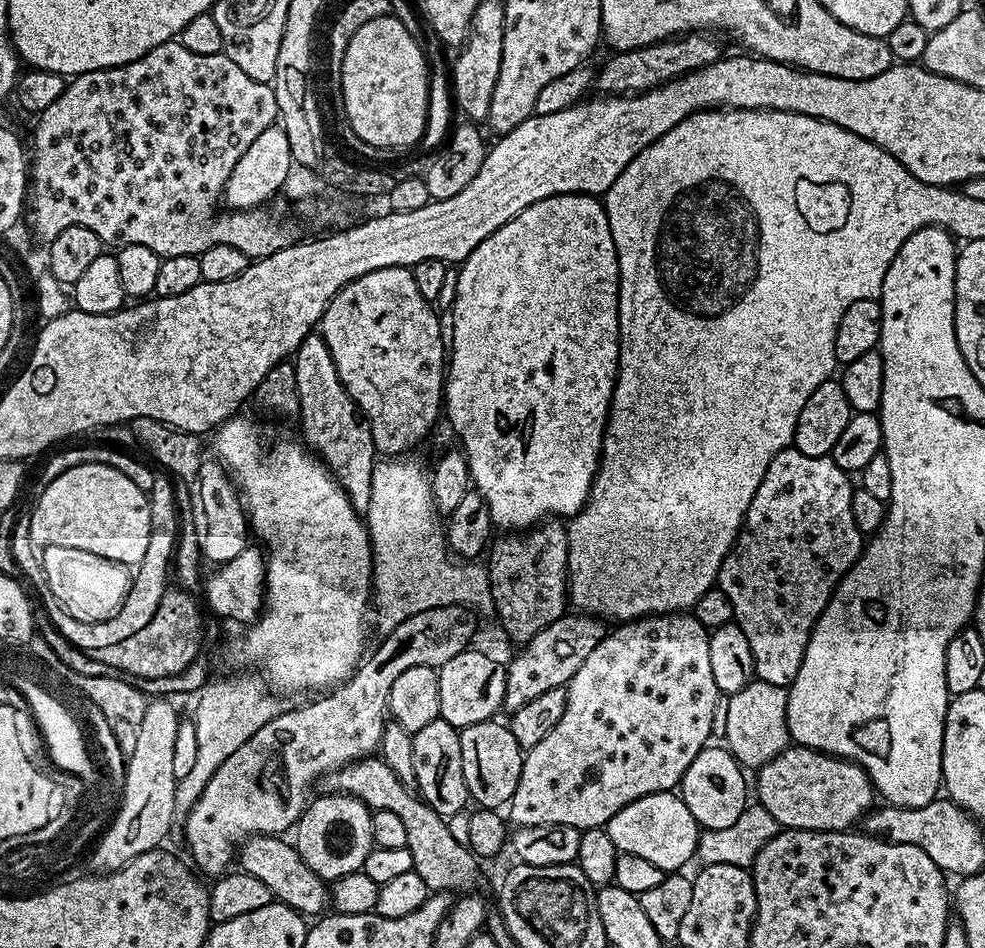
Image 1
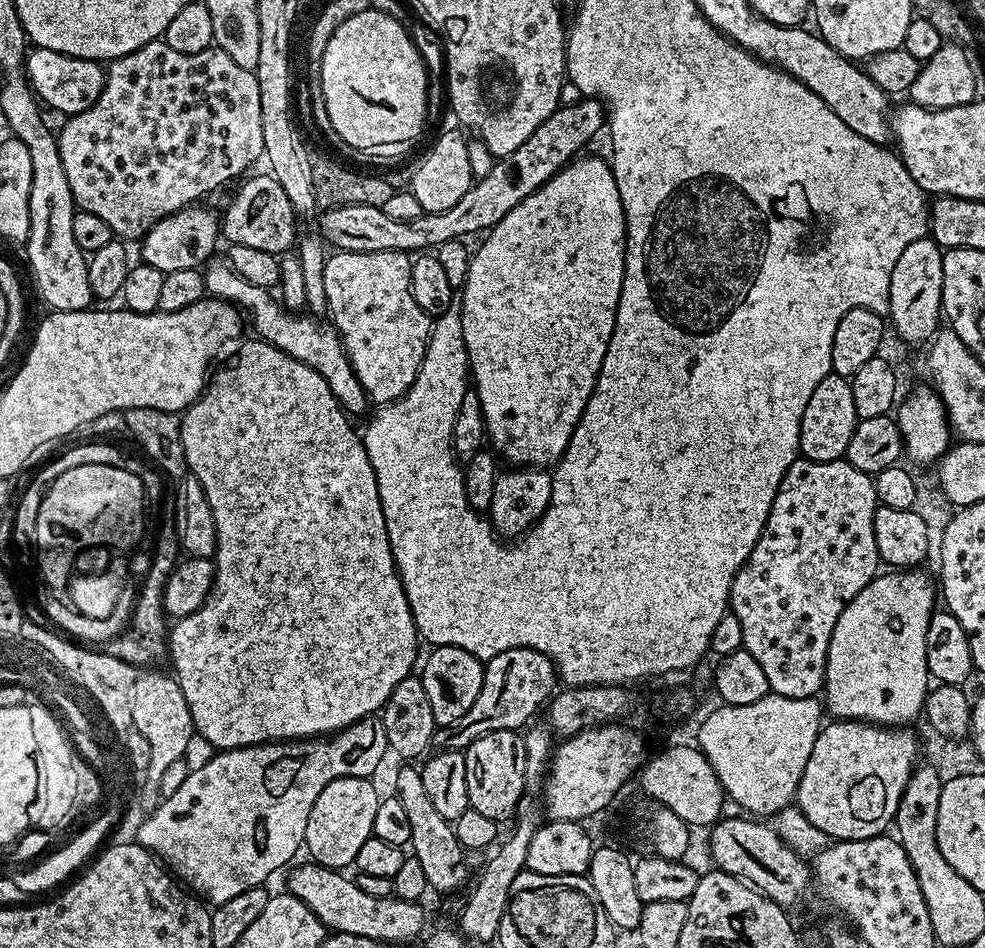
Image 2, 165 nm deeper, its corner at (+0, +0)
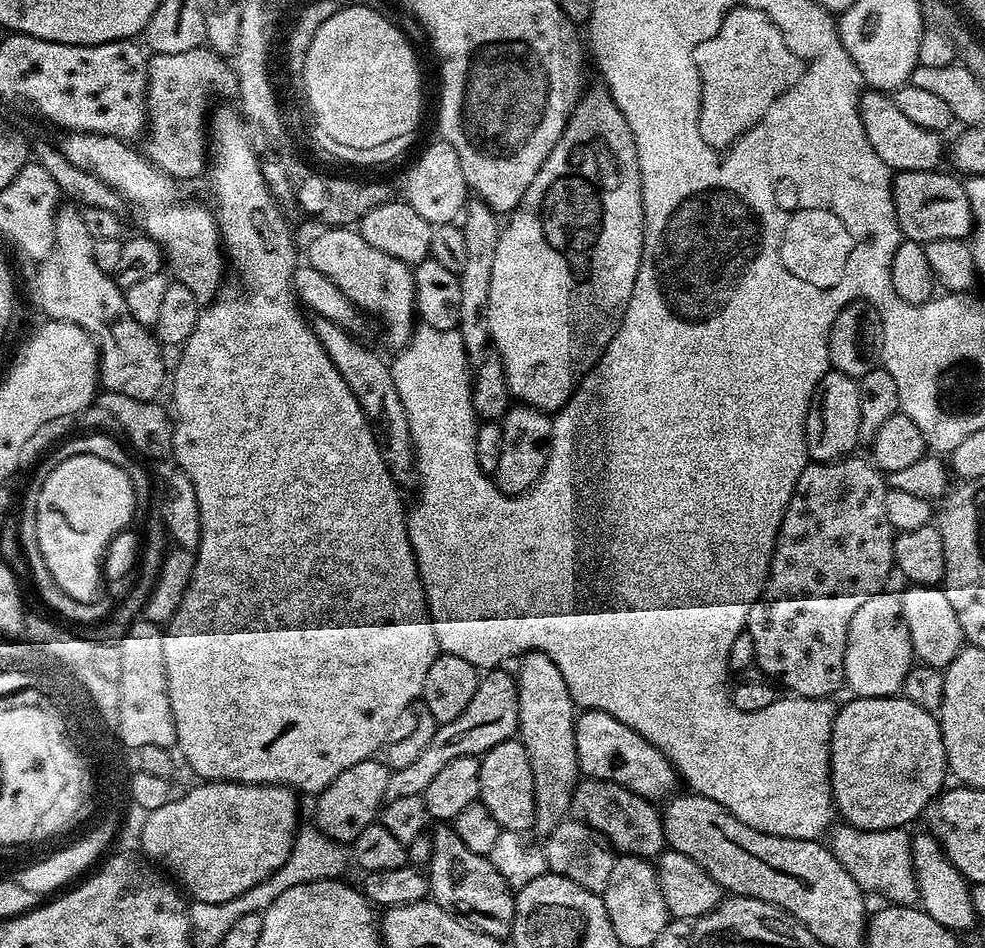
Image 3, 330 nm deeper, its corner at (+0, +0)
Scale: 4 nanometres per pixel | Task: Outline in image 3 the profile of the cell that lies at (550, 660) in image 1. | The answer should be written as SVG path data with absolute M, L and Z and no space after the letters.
M503 667L493 668L485 671L478 682L478 690L474 690L474 698L470 698L470 706L454 718L454 722L446 722L439 725L430 738L426 750L418 754L415 762L410 766L395 769L388 777L386 786L386 797L388 800L394 798L414 798L423 796L426 786L438 775L438 770L446 766L446 762L454 762L454 758L463 756L475 756L477 758L489 752L498 742L506 742L513 739L518 732L518 690L516 689L516 678L511 671L504 672Z

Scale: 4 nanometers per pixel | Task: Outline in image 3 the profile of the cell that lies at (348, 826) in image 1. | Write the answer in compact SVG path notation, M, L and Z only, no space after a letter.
M373 758L358 762L358 766L350 766L350 770L342 770L330 786L319 793L316 804L315 827L324 832L332 840L338 840L348 846L379 817L382 805L386 800L386 786L390 769L383 759Z

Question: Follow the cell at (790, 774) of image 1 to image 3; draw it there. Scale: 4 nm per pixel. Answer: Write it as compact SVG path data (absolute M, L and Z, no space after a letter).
M903 695L894 696L862 696L852 698L845 708L841 707L836 713L836 721L832 727L832 745L828 755L828 777L832 780L832 802L837 813L840 812L845 821L854 828L862 830L886 830L887 828L904 828L923 810L939 797L945 787L944 775L949 775L948 755L944 749L944 739L940 733L939 719L922 706L914 706L914 702L904 699Z

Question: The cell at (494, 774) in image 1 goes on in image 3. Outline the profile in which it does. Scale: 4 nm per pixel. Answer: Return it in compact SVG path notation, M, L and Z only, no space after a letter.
M518 738L498 742L489 752L479 757L480 762L480 799L479 803L494 814L494 822L506 831L527 833L533 827L534 810L534 774L530 770L530 758L526 746Z

